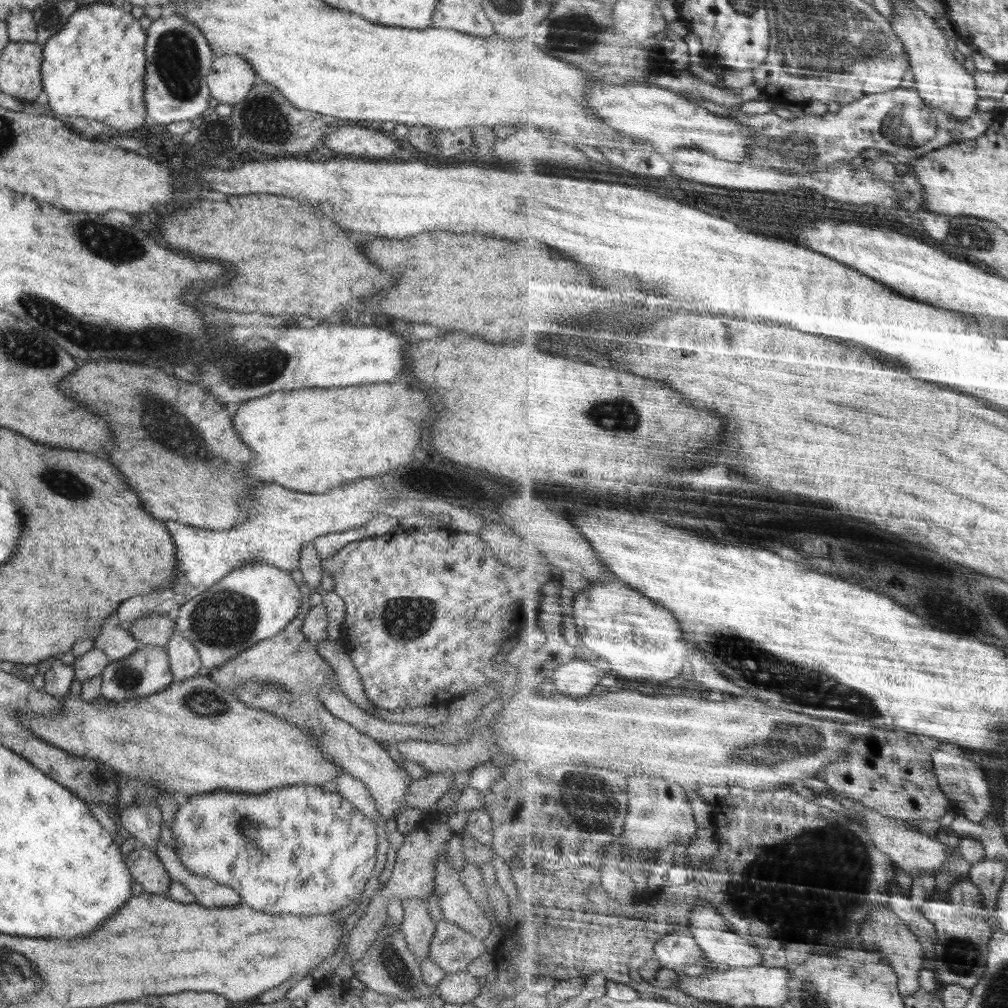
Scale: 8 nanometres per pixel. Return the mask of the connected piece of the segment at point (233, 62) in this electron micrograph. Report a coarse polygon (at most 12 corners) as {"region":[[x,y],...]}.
{"region":[[237,54],[215,57],[207,76],[211,98],[234,106],[256,77]]}

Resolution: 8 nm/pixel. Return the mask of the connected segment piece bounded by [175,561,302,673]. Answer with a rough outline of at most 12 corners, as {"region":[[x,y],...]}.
{"region":[[237,566],[175,618],[203,673],[277,635],[299,584]]}

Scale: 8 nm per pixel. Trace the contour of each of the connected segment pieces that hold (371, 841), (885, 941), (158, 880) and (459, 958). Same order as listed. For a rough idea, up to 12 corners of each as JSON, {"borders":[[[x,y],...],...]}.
{"borders":[[[291,785],[194,794],[176,857],[262,913],[332,915],[376,820]],[[892,907],[861,928],[863,946],[880,948],[903,995],[920,987],[927,951]],[[139,844],[123,861],[144,892],[167,896],[172,880]],[[439,919],[429,957],[444,972],[466,971],[488,942]]]}

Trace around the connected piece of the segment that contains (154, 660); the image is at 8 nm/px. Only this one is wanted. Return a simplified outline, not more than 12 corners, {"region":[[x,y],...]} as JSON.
{"region":[[142,643],[108,663],[101,696],[135,701],[173,681],[166,651]]}

